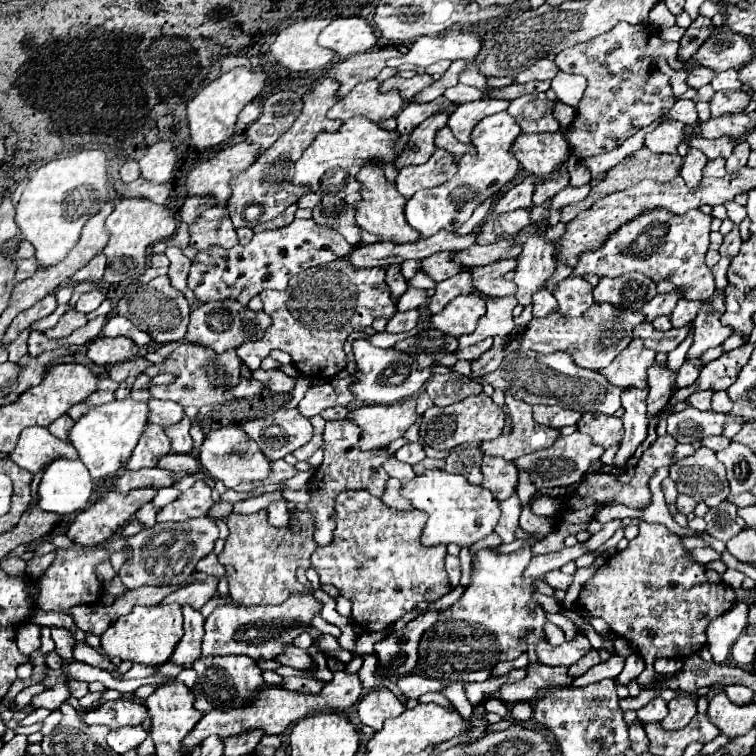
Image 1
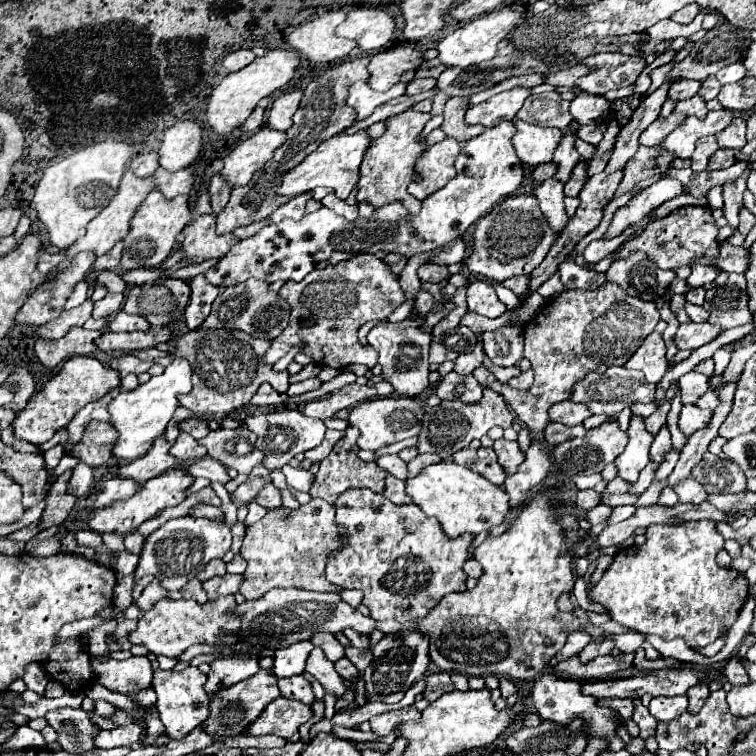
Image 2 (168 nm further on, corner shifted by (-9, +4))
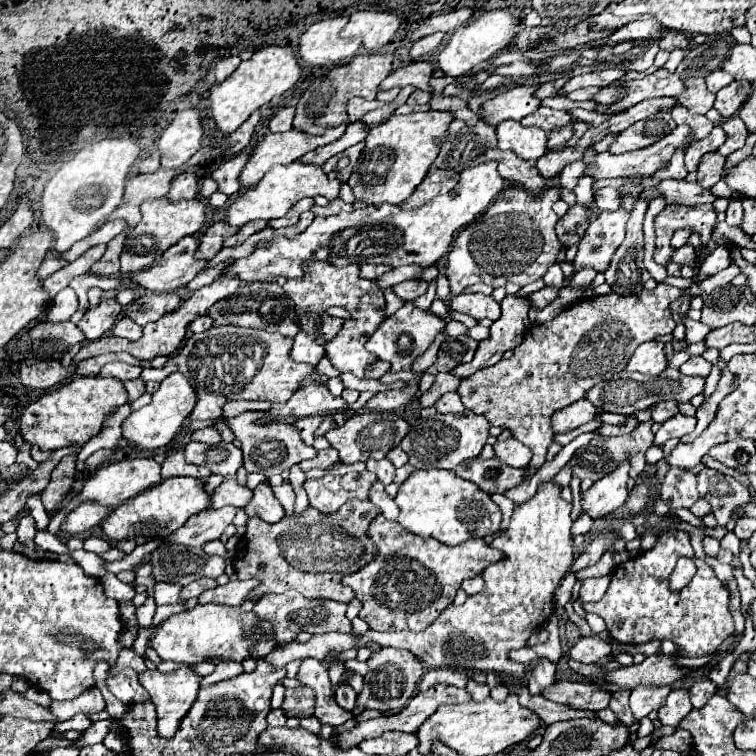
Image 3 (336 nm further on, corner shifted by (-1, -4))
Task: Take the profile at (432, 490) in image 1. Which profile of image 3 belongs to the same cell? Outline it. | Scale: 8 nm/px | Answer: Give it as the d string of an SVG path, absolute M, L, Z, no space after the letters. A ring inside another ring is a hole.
M415 470L399 486L395 504L401 510L397 522L405 530L421 538L437 538L447 546L457 546L469 538L483 538L493 534L501 524L501 510L491 500L491 496L479 490L477 484L455 476L451 470Z

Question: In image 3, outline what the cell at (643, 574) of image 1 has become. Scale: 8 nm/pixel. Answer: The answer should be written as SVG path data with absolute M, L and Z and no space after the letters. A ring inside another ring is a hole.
M683 530L659 534L651 550L629 558L613 570L605 596L599 602L583 604L585 612L599 614L607 622L611 638L621 644L671 640L679 644L681 654L689 658L713 654L717 646L735 632L729 612L729 590L703 560L695 560L697 574L683 590L669 590L669 576L679 556L693 556L689 534Z

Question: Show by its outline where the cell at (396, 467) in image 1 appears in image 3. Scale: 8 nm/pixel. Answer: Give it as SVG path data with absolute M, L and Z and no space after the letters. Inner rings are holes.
M383 458L383 460L367 460L367 470L377 474L377 478L387 486L393 482L393 476L395 476L395 466Z

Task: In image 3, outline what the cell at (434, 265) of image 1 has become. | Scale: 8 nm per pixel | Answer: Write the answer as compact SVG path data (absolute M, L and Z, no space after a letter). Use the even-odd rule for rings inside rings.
M407 280L403 284L397 284L393 290L403 300L415 300L417 296L427 292L427 282L425 280Z

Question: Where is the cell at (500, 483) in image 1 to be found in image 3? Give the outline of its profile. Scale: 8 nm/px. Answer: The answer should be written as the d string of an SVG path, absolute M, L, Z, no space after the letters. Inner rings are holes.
M509 438L505 442L495 442L493 450L503 464L509 464L513 468L525 468L531 460L531 450L515 438Z

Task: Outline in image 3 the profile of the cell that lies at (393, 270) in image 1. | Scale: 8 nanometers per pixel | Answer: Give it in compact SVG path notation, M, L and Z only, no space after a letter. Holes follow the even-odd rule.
M363 264L361 266L361 276L369 278L369 280L377 280L381 274L389 272L391 266L377 266L377 264Z

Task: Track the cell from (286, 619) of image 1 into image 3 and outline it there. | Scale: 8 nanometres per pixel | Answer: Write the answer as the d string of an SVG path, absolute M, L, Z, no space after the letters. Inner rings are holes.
M289 590L283 594L267 594L253 606L253 612L261 620L271 622L271 632L273 632L275 640L281 644L297 640L299 632L309 632L309 634L351 632L351 622L347 620L345 610L347 610L347 604L331 602L331 600L307 600L295 590Z

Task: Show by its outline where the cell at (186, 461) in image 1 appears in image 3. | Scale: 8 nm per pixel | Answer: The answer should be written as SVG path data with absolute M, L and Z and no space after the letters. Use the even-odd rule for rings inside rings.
M225 478L223 484L219 484L211 492L211 508L223 508L223 506L237 506L245 508L245 504L251 500L251 490L247 486L239 486L235 478Z

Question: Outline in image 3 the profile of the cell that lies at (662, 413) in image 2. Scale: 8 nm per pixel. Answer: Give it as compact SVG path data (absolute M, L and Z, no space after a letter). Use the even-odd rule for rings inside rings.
M653 420L639 424L635 428L635 432L625 434L625 436L595 436L587 446L579 448L573 454L573 458L569 460L569 466L573 470L573 478L591 478L595 482L599 478L603 478L605 474L613 472L613 468L617 468L617 464L623 462L623 460L629 460L635 466L635 478L637 478L643 472L645 464L647 464L645 462L645 452L653 444L651 426L653 426Z

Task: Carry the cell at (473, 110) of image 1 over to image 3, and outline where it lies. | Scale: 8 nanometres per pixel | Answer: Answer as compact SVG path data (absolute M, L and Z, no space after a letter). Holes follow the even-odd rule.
M537 84L529 86L515 86L511 90L501 92L499 96L485 100L481 108L481 120L489 126L497 126L505 120L521 120L523 116L531 114L535 108L541 106L539 98L535 96Z

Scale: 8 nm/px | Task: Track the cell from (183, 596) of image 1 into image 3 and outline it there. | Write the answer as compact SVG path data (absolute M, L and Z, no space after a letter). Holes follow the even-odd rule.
M231 580L227 582L225 586L217 586L213 590L205 590L201 596L199 596L199 602L201 604L207 604L207 602L215 602L215 604L229 604L229 606L239 606L247 592L251 592L251 588L255 588L255 584L259 584L257 580Z

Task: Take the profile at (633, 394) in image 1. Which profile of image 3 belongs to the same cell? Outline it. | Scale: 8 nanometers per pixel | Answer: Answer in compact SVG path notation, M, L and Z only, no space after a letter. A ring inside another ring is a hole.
M623 460L611 474L603 476L587 492L583 492L583 512L589 512L591 518L603 518L625 504L629 496L627 482L631 480L629 470L629 460Z

